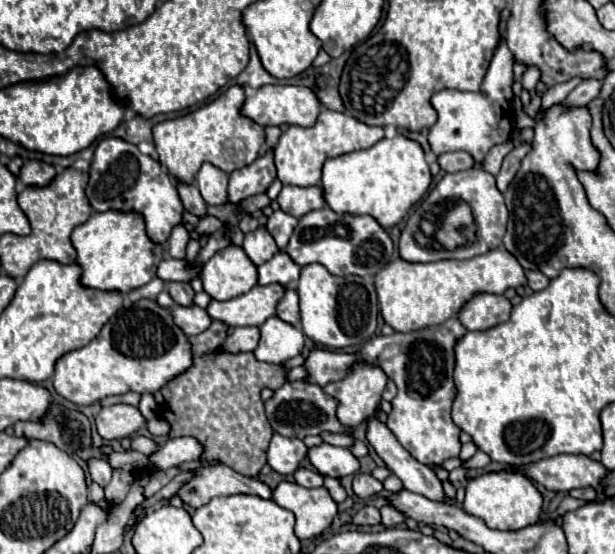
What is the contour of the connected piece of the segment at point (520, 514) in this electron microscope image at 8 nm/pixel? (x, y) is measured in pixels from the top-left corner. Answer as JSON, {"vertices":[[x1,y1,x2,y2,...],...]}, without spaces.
{"vertices":[[493,471,493,473,483,473,469,481,463,501,463,511,481,517,491,529,517,531,527,525,533,525,541,517,541,505,543,505,541,493,525,475,509,471]]}

